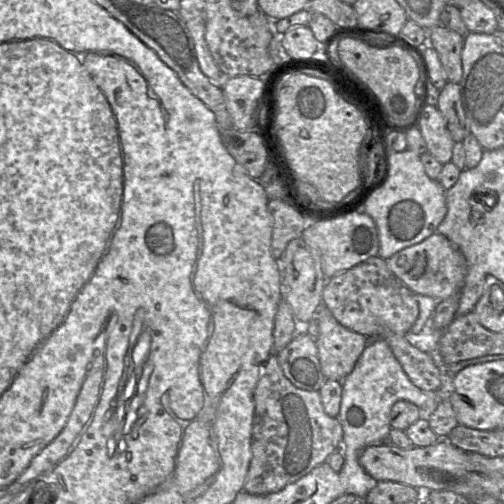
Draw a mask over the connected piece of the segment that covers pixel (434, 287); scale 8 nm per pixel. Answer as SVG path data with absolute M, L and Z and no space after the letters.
M435 232L422 242L402 249L386 260L390 270L415 294L445 300L460 292L466 277L466 259L445 236Z

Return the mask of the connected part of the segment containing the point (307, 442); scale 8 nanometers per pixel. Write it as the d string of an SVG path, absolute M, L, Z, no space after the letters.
M274 353L264 365L253 399L252 456L243 486L245 492L252 495L278 492L341 448L343 429L337 417L326 414L318 391L299 389L285 377Z

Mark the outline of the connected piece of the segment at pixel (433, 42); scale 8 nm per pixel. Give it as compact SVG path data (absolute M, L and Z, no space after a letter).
M439 24L427 31L427 43L438 53L447 81L460 83L463 75L462 49L464 37Z

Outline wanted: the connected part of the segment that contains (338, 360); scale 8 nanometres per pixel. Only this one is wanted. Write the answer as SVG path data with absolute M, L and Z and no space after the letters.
M323 304L318 308L316 346L322 373L329 380L343 381L367 346L367 337L341 325Z

